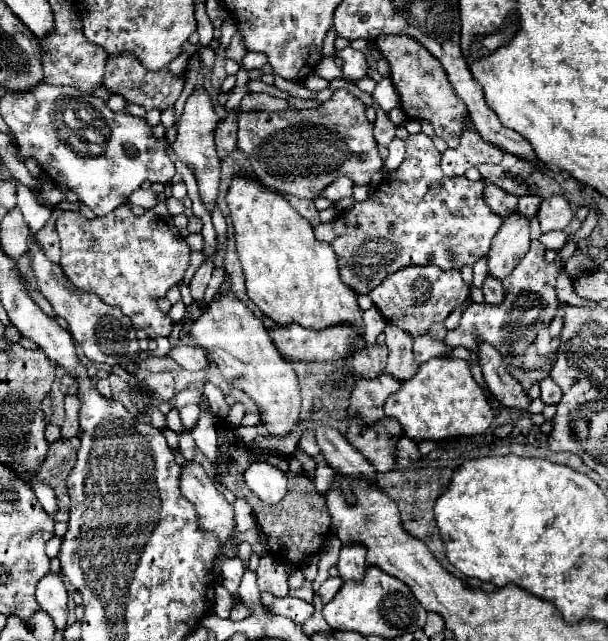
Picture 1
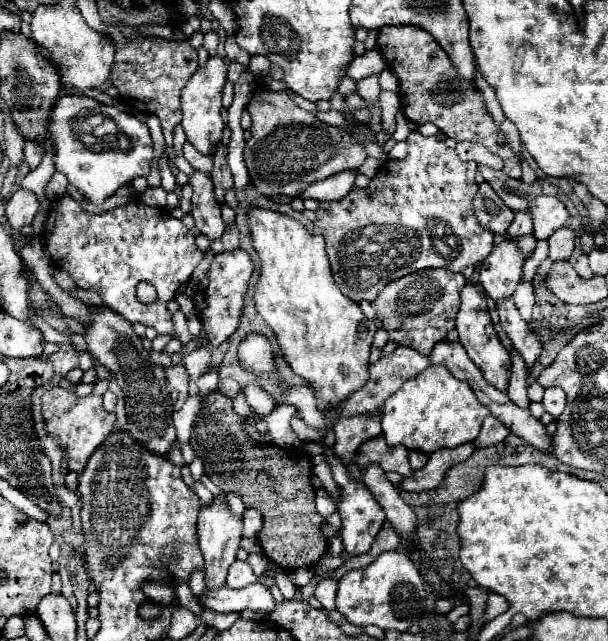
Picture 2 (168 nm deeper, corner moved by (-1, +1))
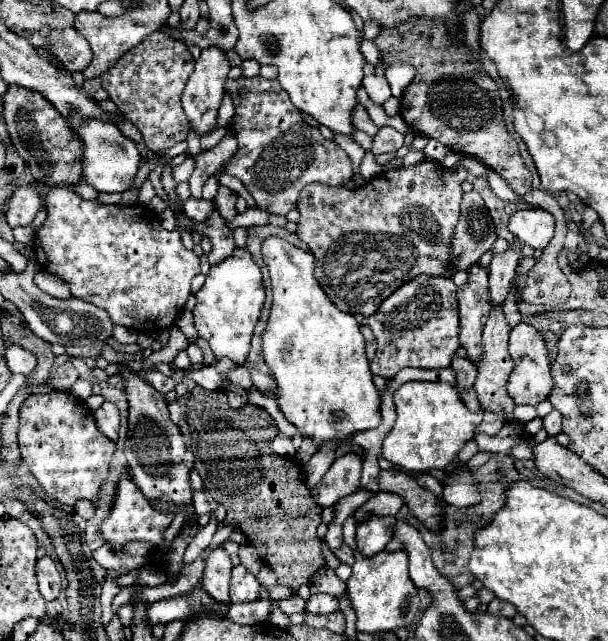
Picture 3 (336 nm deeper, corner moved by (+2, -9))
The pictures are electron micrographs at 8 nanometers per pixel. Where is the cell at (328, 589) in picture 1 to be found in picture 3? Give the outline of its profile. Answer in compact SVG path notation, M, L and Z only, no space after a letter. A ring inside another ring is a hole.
M312 594L306 602L306 612L310 614L330 614L338 610L338 600L330 594Z

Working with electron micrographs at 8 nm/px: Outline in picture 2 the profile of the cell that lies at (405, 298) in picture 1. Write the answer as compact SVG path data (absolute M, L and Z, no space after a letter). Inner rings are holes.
M427 268L391 282L371 304L377 312L377 318L389 332L389 340L395 340L399 346L409 346L419 354L429 354L433 344L445 340L447 332L455 328L455 314L459 312L459 292L465 284L467 280L463 278L463 274Z

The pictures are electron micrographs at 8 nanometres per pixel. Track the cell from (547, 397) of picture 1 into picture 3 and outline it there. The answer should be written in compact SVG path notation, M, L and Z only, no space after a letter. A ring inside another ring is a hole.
M552 410L548 416L542 418L542 422L544 422L544 430L548 432L550 438L554 438L554 436L558 436L562 432L562 416L560 416L560 412Z

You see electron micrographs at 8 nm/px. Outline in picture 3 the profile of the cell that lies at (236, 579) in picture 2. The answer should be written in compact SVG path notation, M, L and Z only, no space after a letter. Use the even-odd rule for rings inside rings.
M242 564L232 568L232 582L230 582L230 602L252 602L260 598L260 582L254 574L250 574Z

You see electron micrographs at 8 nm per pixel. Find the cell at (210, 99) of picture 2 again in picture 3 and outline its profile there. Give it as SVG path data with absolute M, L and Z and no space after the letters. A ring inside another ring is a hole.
M210 46L210 48L204 48L200 52L200 58L196 60L194 72L190 74L190 78L186 82L186 88L182 92L182 108L184 108L190 124L198 132L198 136L210 132L216 124L218 108L220 108L222 98L224 98L224 82L228 78L228 72L230 72L230 62L226 60L224 50L220 50L216 46Z

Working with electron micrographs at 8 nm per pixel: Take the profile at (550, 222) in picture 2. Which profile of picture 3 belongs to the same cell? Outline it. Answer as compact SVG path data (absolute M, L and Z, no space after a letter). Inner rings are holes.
M518 210L508 222L508 230L534 250L544 250L554 236L554 218L546 210Z

